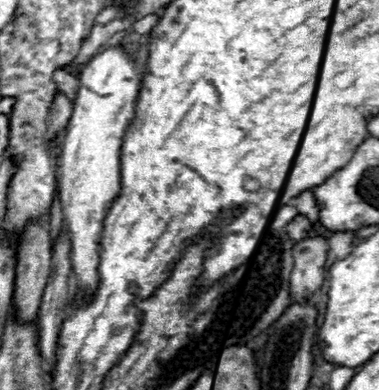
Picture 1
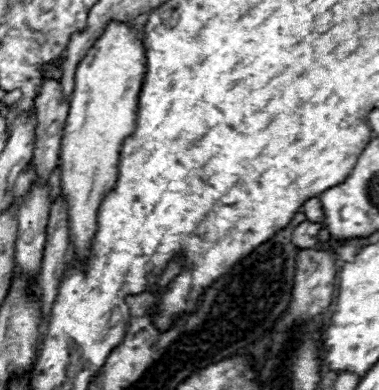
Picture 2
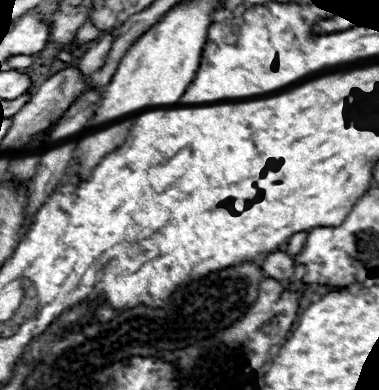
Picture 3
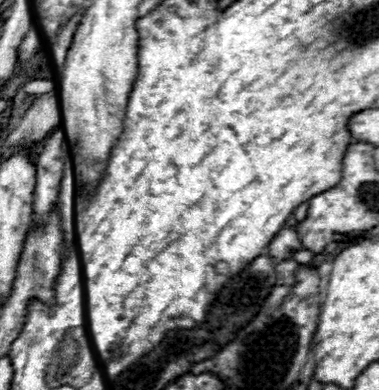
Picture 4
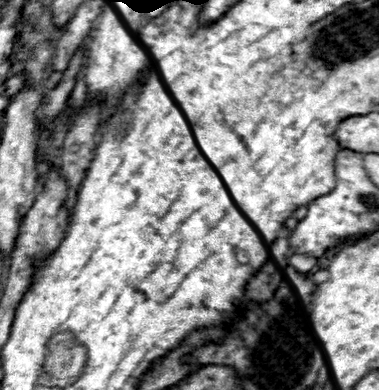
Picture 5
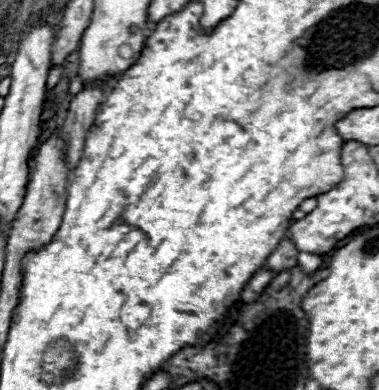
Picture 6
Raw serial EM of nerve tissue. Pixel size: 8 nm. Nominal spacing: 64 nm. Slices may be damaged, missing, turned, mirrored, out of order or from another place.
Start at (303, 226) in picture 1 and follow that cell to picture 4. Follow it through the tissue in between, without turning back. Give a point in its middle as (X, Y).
(285, 243)

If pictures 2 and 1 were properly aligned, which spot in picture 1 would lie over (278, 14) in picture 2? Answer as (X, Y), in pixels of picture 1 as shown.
(287, 16)

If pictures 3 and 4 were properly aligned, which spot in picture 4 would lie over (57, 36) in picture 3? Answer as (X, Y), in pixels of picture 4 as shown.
(19, 73)

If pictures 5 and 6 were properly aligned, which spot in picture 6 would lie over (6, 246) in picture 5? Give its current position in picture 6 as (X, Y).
(0, 251)

